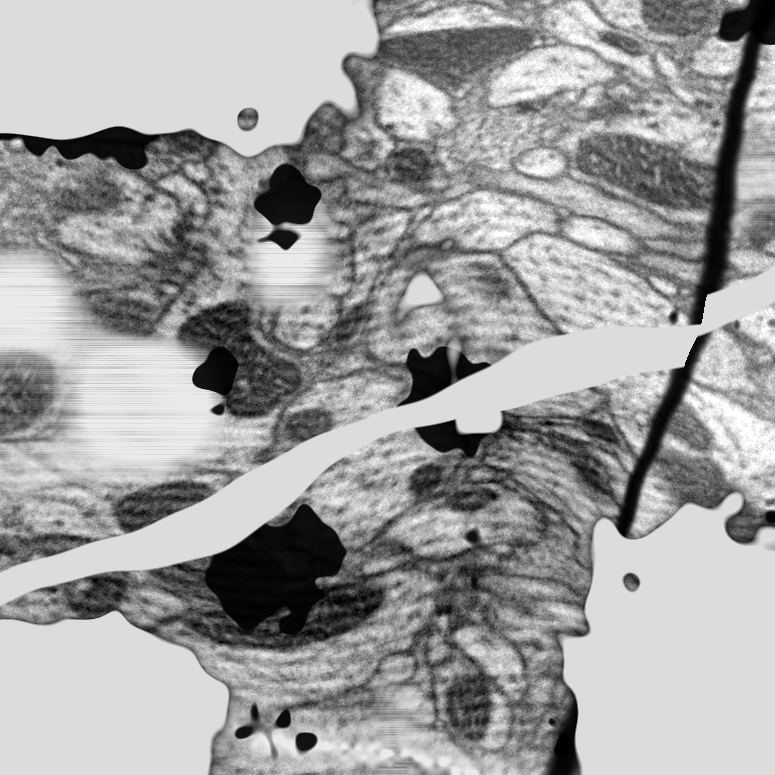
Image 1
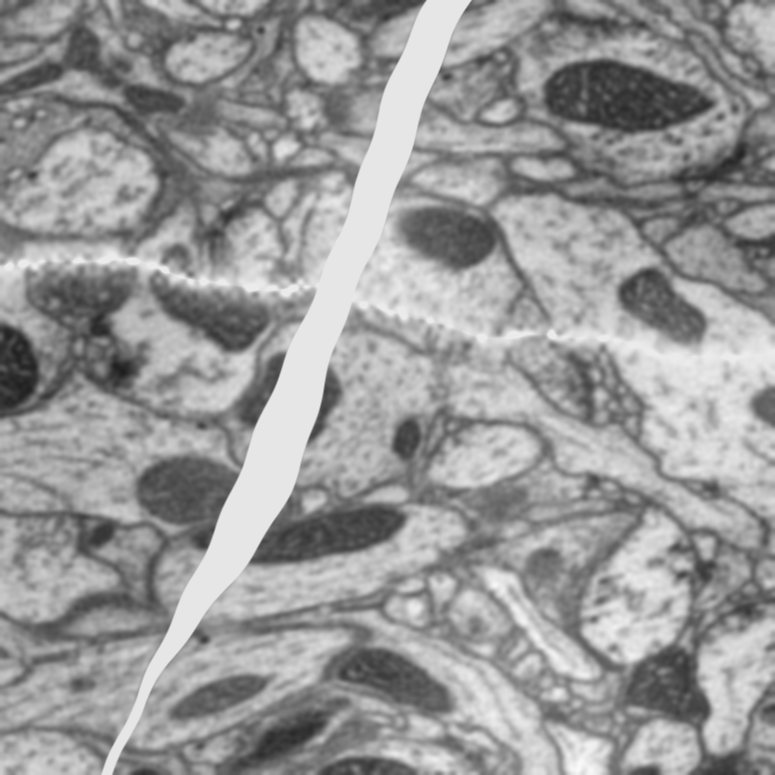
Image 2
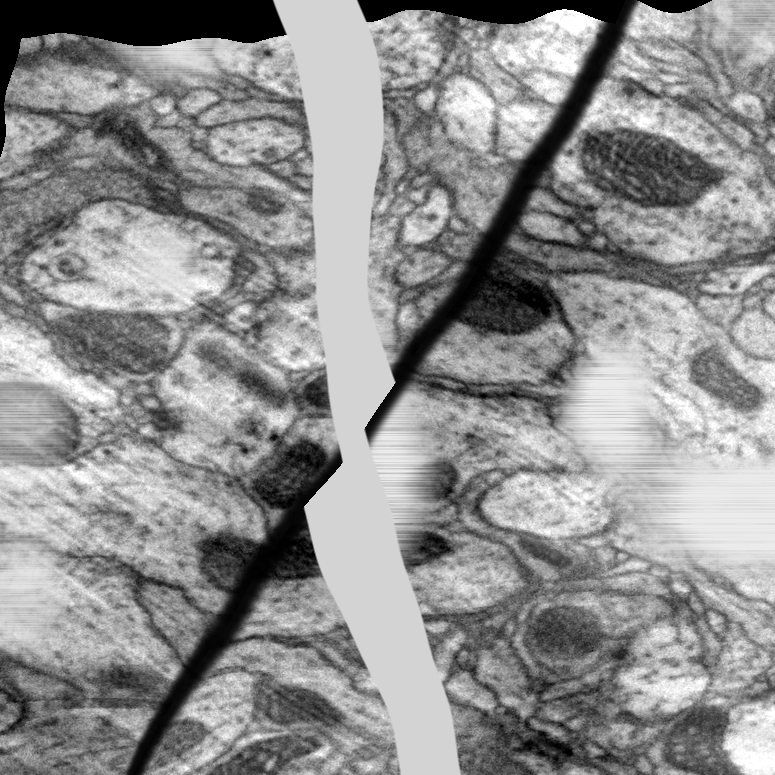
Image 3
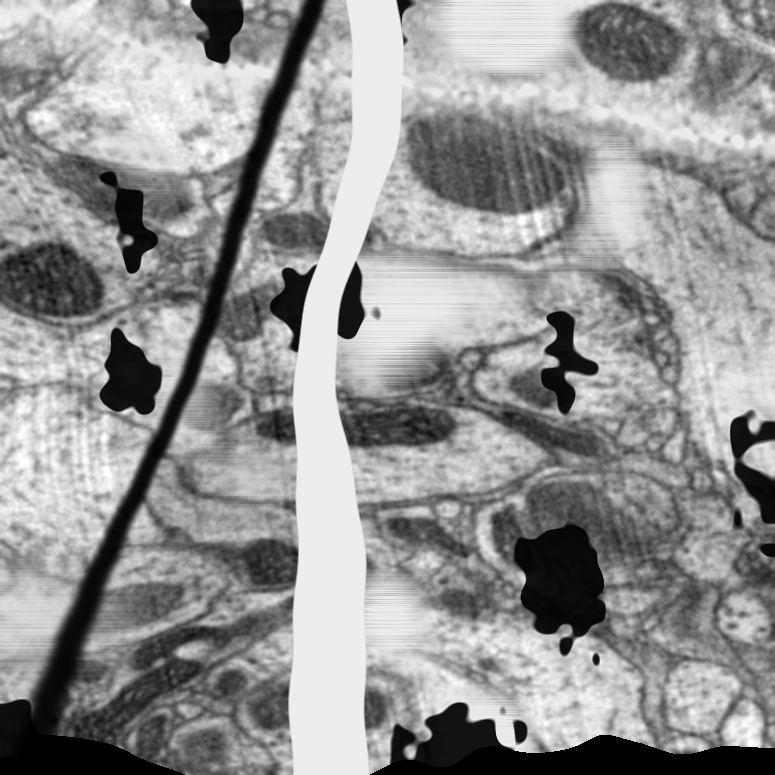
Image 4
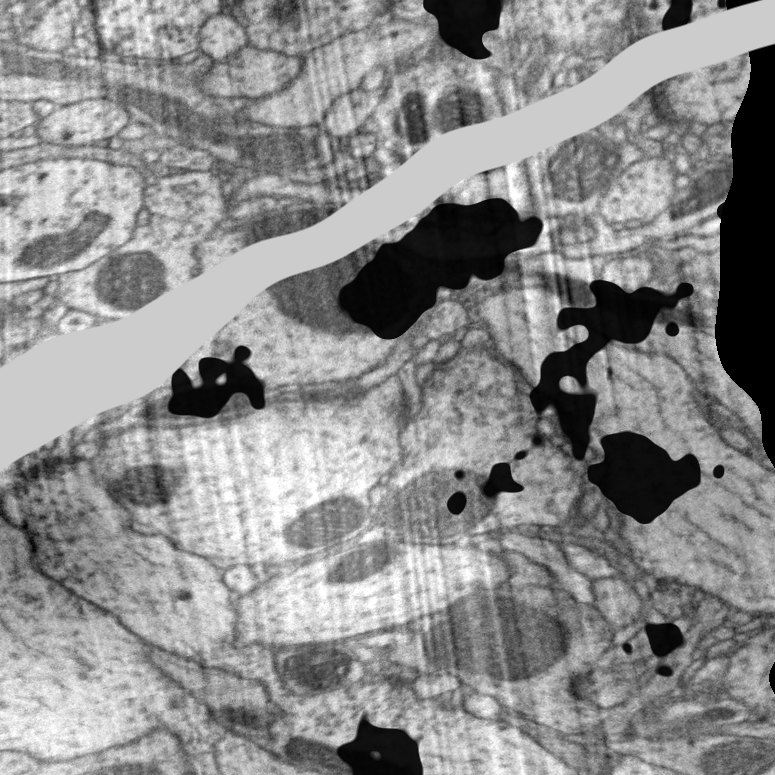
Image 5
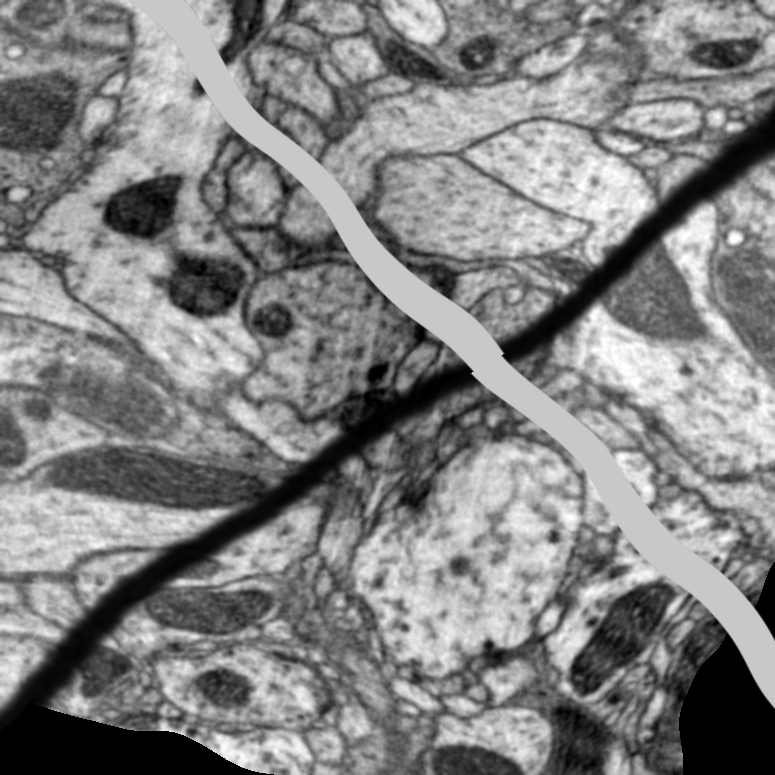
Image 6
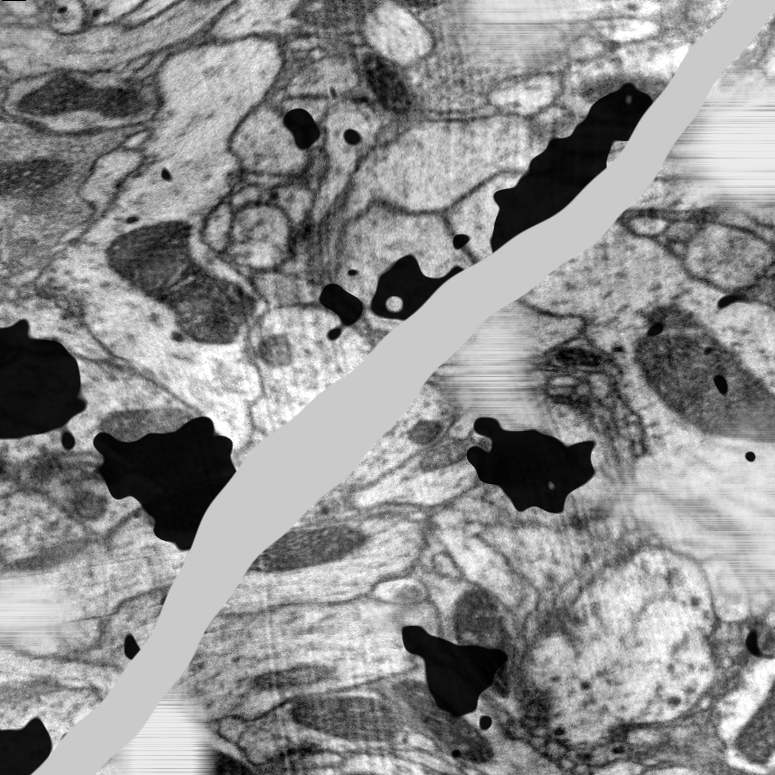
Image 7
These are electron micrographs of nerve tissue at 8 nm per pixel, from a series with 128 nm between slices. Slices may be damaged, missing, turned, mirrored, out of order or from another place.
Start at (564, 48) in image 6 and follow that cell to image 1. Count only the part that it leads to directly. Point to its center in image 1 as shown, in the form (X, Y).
(548, 163)

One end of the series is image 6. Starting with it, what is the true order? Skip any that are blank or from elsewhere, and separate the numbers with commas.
6, 7, 1, 2, 3, 4, 5

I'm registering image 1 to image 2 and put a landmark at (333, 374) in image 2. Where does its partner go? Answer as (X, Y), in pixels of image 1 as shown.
(317, 417)

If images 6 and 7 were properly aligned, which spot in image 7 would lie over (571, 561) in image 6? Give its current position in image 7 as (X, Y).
(712, 652)

